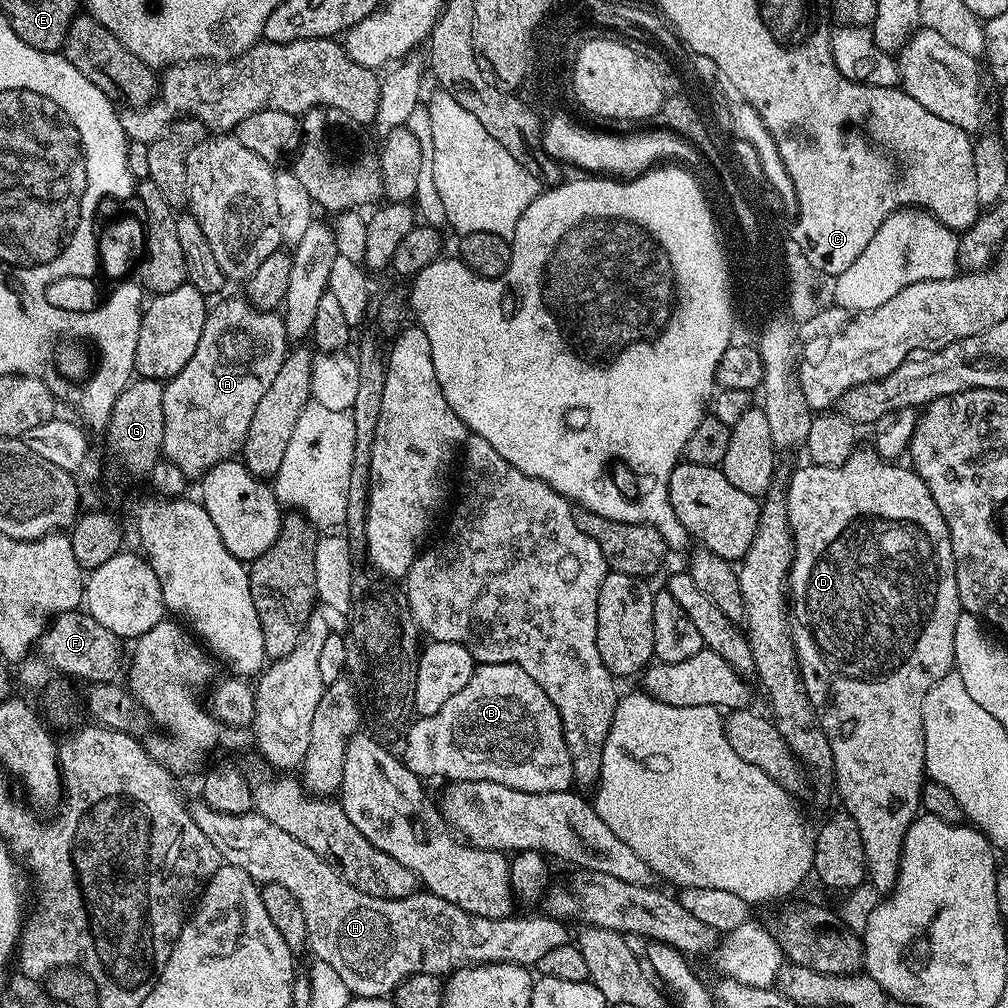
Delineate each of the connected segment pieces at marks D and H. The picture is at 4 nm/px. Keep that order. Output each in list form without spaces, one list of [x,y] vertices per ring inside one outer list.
[[[871,446],[857,447],[856,451],[850,454],[850,458],[846,458],[846,462],[842,462],[842,466],[818,466],[811,462],[805,463],[805,468],[800,468],[788,480],[788,488],[786,487],[786,499],[788,502],[788,517],[790,518],[790,526],[792,527],[792,566],[788,569],[788,587],[787,595],[790,597],[790,620],[794,625],[795,631],[792,633],[792,645],[796,651],[796,663],[800,665],[800,677],[804,680],[804,689],[808,692],[810,702],[816,707],[816,715],[820,718],[820,725],[826,734],[826,738],[830,742],[830,750],[832,751],[832,767],[834,769],[834,788],[835,791],[840,791],[840,800],[843,811],[850,814],[850,818],[854,818],[854,822],[858,822],[858,834],[862,834],[862,850],[866,850],[866,866],[868,874],[866,877],[867,883],[875,888],[881,894],[887,894],[892,891],[898,878],[898,870],[900,869],[900,859],[902,858],[902,846],[906,838],[906,830],[910,830],[910,826],[916,821],[918,813],[921,811],[921,792],[926,781],[926,773],[924,771],[924,759],[926,758],[926,742],[924,741],[923,728],[923,702],[926,700],[926,694],[930,694],[930,690],[937,684],[941,678],[948,672],[953,671],[956,659],[954,658],[954,626],[958,622],[961,614],[960,599],[958,598],[958,582],[956,581],[956,559],[954,558],[954,550],[950,542],[950,530],[946,526],[946,518],[942,518],[942,510],[938,510],[938,502],[934,502],[934,494],[930,494],[930,486],[926,486],[926,482],[922,482],[922,478],[911,467],[899,468],[901,465],[896,462],[889,462],[880,459],[875,448]]]
[[[197,802],[196,805],[191,805],[190,811],[194,822],[198,822],[198,830],[202,830],[202,834],[206,834],[210,842],[214,842],[214,850],[218,850],[223,863],[238,866],[238,870],[246,870],[246,874],[250,874],[250,878],[256,881],[257,885],[286,886],[286,890],[290,890],[290,894],[298,898],[298,906],[302,906],[302,915],[306,917],[307,951],[313,952],[317,961],[329,965],[345,982],[352,996],[391,997],[400,983],[419,972],[443,977],[457,968],[477,964],[535,966],[538,958],[545,956],[549,950],[569,943],[569,925],[563,919],[547,914],[516,914],[503,920],[482,918],[433,896],[427,890],[417,891],[416,895],[407,896],[405,900],[374,898],[343,880],[336,869],[322,858],[318,858],[314,850],[310,850],[310,846],[302,846],[298,838],[290,838],[286,830],[274,826],[270,818],[255,810],[242,814],[222,814],[208,804]]]

